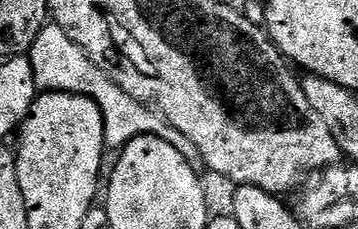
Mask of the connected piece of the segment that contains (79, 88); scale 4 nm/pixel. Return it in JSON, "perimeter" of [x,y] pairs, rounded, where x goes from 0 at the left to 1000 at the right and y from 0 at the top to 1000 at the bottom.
{"perimeter":[[[151,109],[123,118],[117,144],[103,162],[103,179],[87,201],[84,258],[89,328],[84,341],[101,384],[120,397],[190,397],[207,415],[235,415],[271,441],[293,528],[302,646],[341,651],[360,616],[372,616],[372,598],[394,598],[397,590],[450,598],[450,616],[472,616],[472,633],[483,633],[483,651],[494,651],[494,668],[506,668],[506,686],[517,686],[517,703],[528,703],[539,755],[550,755],[561,773],[581,760],[573,686],[561,686],[550,668],[550,633],[539,633],[539,616],[528,616],[528,598],[517,598],[480,537],[466,533],[441,480],[425,476],[413,454],[385,450],[372,424],[360,424],[360,406],[349,406],[349,389],[338,389],[338,371],[316,358],[232,227],[232,210],[215,201],[190,162],[182,127]]]}

